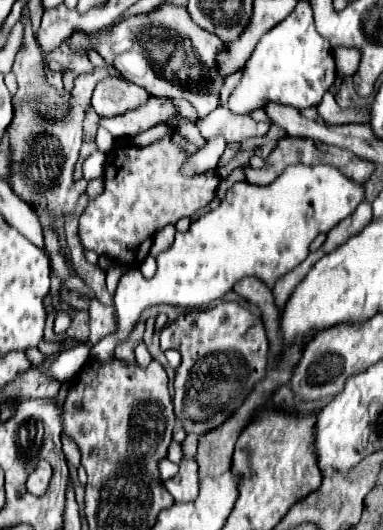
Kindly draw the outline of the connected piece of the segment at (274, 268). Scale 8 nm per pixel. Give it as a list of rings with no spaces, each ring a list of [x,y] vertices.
[[[293,165],[287,167],[271,185],[257,187],[249,185],[247,181],[235,183],[221,205],[215,211],[209,211],[207,215],[199,217],[191,223],[189,231],[177,233],[175,241],[169,251],[157,255],[157,273],[151,279],[143,279],[143,283],[133,283],[133,279],[127,279],[127,271],[121,275],[113,301],[115,311],[119,315],[119,327],[115,333],[99,341],[91,347],[91,357],[97,361],[111,361],[115,355],[117,343],[127,339],[127,335],[135,329],[135,323],[139,321],[139,315],[143,309],[159,303],[171,303],[179,307],[201,307],[222,299],[232,291],[235,283],[244,277],[257,277],[261,279],[269,289],[273,289],[275,281],[283,275],[287,275],[291,269],[295,269],[299,263],[305,261],[309,255],[309,245],[319,233],[329,233],[343,217],[349,217],[357,205],[365,199],[365,187],[361,183],[355,183],[347,179],[339,169],[331,165]]]

